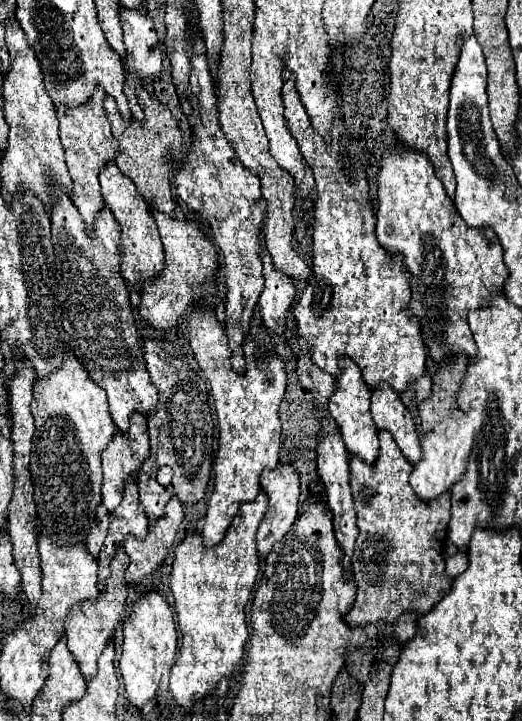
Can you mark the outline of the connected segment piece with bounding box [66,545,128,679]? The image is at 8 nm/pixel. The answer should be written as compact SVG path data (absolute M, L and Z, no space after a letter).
M116 547L114 557L110 561L110 575L104 583L104 591L98 593L96 599L82 601L80 605L72 607L66 617L66 637L68 637L68 649L78 659L80 671L84 679L92 679L96 671L96 659L102 653L102 647L106 647L108 641L114 639L116 629L120 627L120 621L126 617L126 581L124 571L128 567L128 557L124 555L124 547Z

